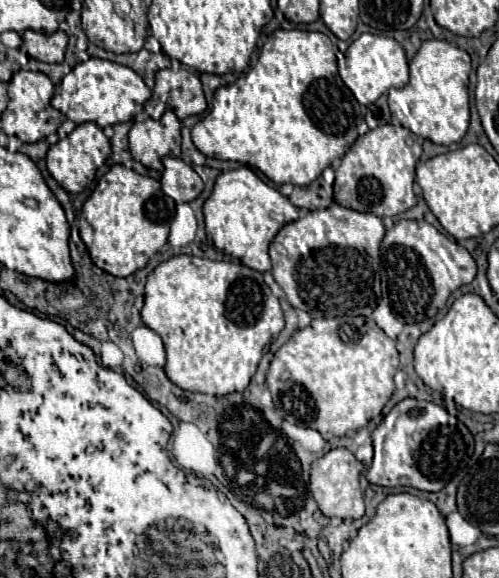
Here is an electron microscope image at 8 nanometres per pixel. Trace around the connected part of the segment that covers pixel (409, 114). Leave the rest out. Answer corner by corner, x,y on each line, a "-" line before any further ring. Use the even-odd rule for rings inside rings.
425,41
413,61
409,63
411,79
401,89
389,89
389,109
393,117
413,131
437,145
451,145
465,137
469,127
469,71
471,59
467,51
447,41

